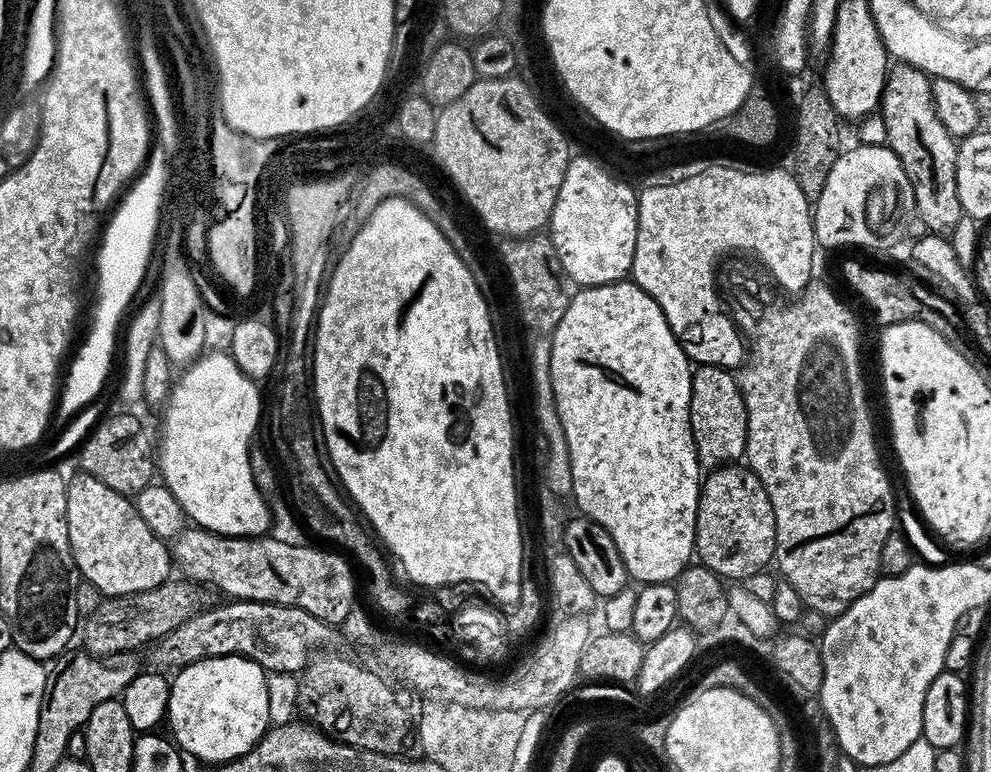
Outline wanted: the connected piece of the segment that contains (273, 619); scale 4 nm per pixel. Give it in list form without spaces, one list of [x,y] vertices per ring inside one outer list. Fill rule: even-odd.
[[[228,602],[225,608],[213,607],[201,612],[178,630],[174,630],[165,640],[158,640],[147,649],[147,667],[172,674],[191,664],[203,660],[213,660],[223,656],[244,656],[263,666],[265,672],[303,673],[319,649],[316,640],[327,625],[318,618],[306,614],[306,610],[287,608],[281,604],[250,604]]]

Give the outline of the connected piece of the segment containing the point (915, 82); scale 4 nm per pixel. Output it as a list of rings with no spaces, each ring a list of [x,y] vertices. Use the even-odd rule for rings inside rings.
[[[896,66],[884,87],[882,122],[888,131],[887,147],[898,154],[916,191],[916,211],[929,233],[952,234],[965,217],[958,198],[958,144],[942,126],[934,106],[932,80],[917,68]]]

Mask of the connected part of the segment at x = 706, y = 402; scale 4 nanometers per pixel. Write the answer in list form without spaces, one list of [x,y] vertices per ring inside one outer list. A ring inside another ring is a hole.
[[[700,366],[695,369],[692,378],[692,433],[701,469],[708,474],[743,461],[748,451],[748,411],[744,401],[744,389],[741,381],[732,376],[735,375],[726,368]]]

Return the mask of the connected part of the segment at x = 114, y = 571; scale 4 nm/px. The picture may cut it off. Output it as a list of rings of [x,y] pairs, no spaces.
[[[80,474],[77,475],[77,477],[78,478],[76,481],[73,479],[68,485],[68,501],[66,502],[66,510],[68,511],[68,529],[70,530],[70,546],[72,547],[72,560],[74,563],[76,563],[76,572],[79,573],[79,575],[84,575],[83,579],[87,581],[87,583],[93,584],[96,589],[98,589],[98,591],[100,591],[101,594],[105,596],[105,598],[115,598],[117,596],[133,596],[134,594],[142,594],[143,592],[149,592],[150,590],[154,590],[155,588],[161,588],[163,584],[169,583],[171,576],[168,575],[170,575],[171,572],[174,572],[174,557],[170,551],[169,545],[165,543],[165,541],[158,539],[157,536],[154,535],[150,530],[150,526],[146,526],[146,522],[142,522],[142,518],[138,514],[135,503],[133,503],[133,501],[129,499],[129,497],[118,494],[114,490],[110,490],[110,486],[102,486],[102,482],[98,482],[92,476],[85,476],[83,474]]]

